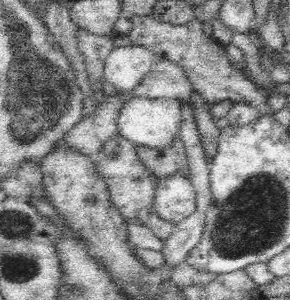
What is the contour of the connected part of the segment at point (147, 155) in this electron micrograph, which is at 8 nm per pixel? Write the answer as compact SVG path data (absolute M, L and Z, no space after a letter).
M178 138L170 147L161 150L137 146L136 152L144 166L157 178L186 172L187 154L183 143Z

